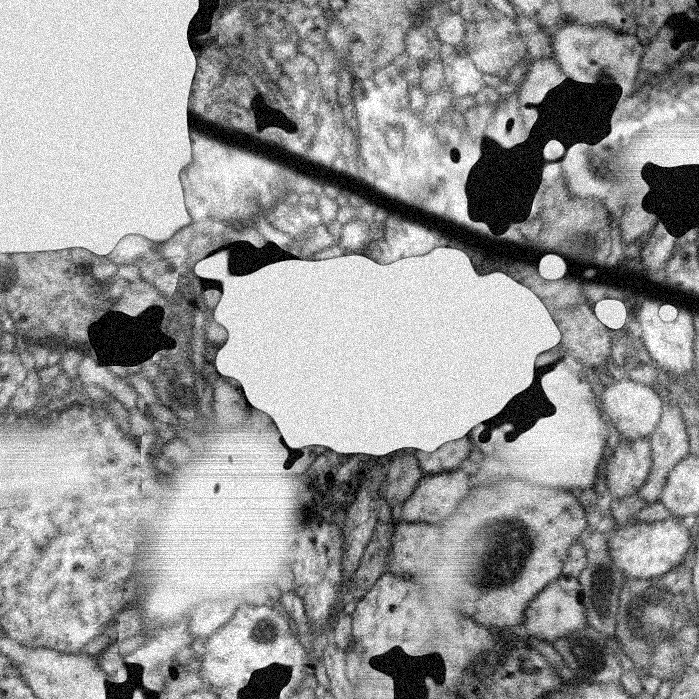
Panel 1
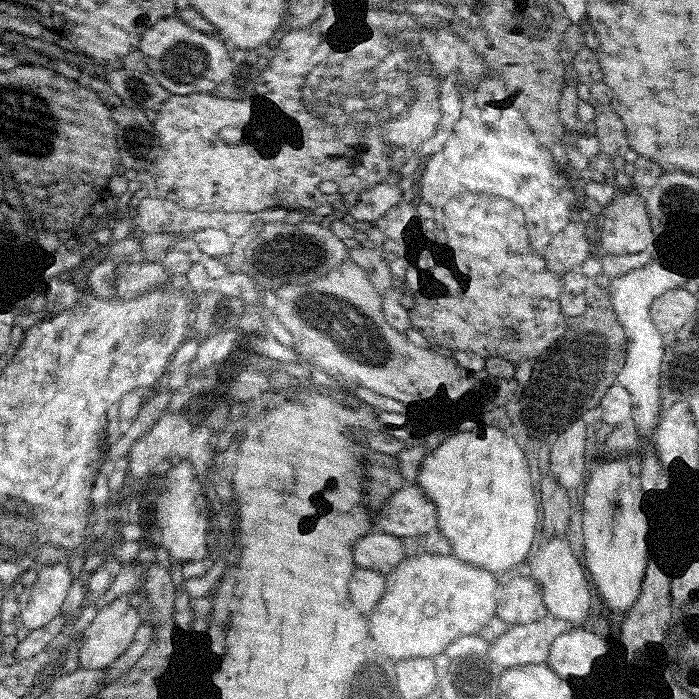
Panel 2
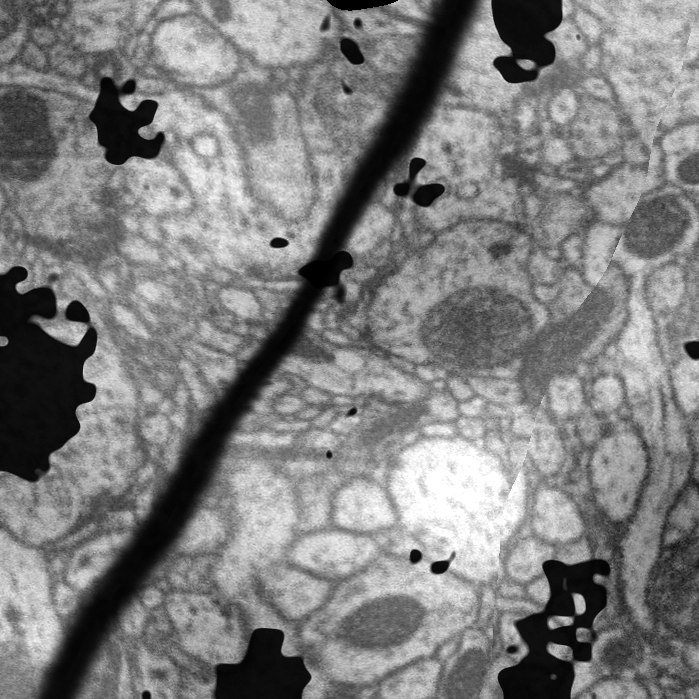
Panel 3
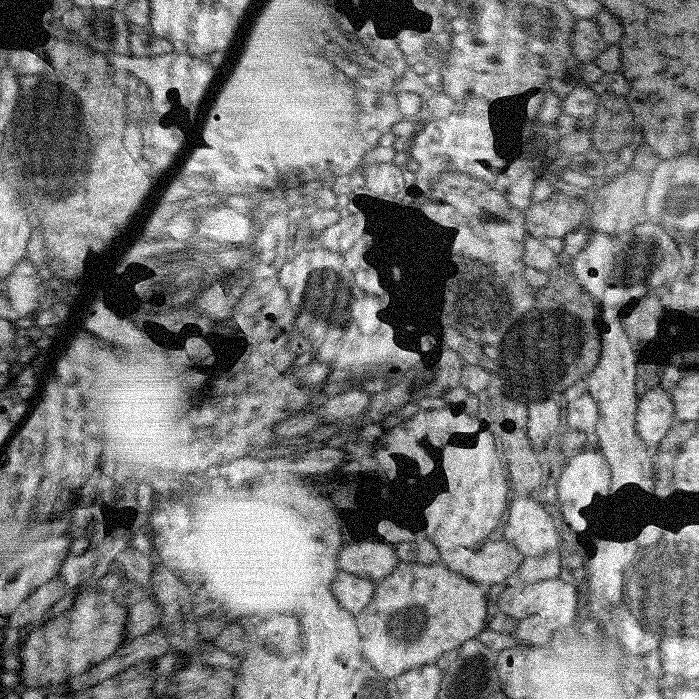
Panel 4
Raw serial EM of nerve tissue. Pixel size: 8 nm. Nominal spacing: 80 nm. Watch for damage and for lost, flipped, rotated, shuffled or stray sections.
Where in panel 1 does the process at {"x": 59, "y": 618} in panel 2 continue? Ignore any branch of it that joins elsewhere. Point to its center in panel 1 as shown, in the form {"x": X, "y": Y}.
{"x": 212, "y": 615}

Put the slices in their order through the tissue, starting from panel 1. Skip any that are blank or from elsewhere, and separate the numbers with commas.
1, 3, 4, 2

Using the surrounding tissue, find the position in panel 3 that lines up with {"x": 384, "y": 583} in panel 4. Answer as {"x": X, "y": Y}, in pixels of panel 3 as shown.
{"x": 357, "y": 579}

